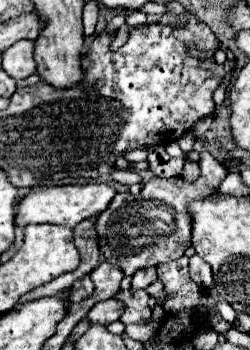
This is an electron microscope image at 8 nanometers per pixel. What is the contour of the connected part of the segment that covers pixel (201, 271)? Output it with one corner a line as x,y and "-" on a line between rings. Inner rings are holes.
191,256
189,258
189,272
191,278
201,286
201,288
209,288
213,284
213,276
211,276
211,268
205,260
201,260
201,256

